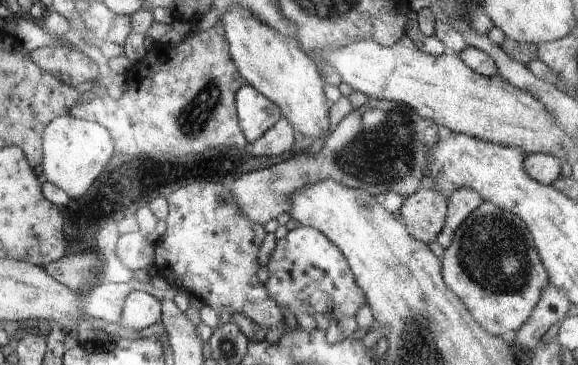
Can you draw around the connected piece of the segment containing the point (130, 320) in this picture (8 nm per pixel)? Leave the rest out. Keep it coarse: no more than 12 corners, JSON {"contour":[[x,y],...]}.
{"contour":[[146,291],[125,298],[118,325],[139,331],[160,320],[161,301]]}

